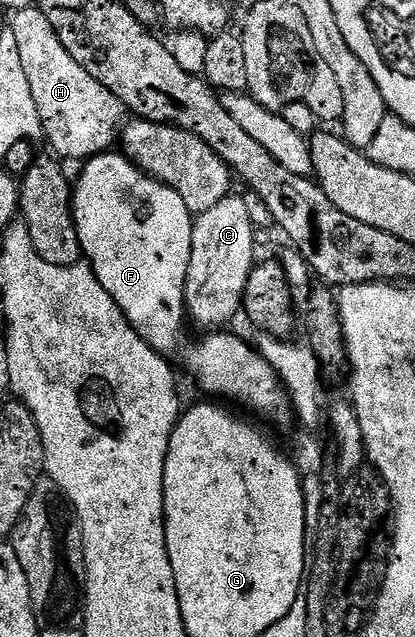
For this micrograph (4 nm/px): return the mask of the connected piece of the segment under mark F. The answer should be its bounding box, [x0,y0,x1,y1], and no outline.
[72,152,194,356]

